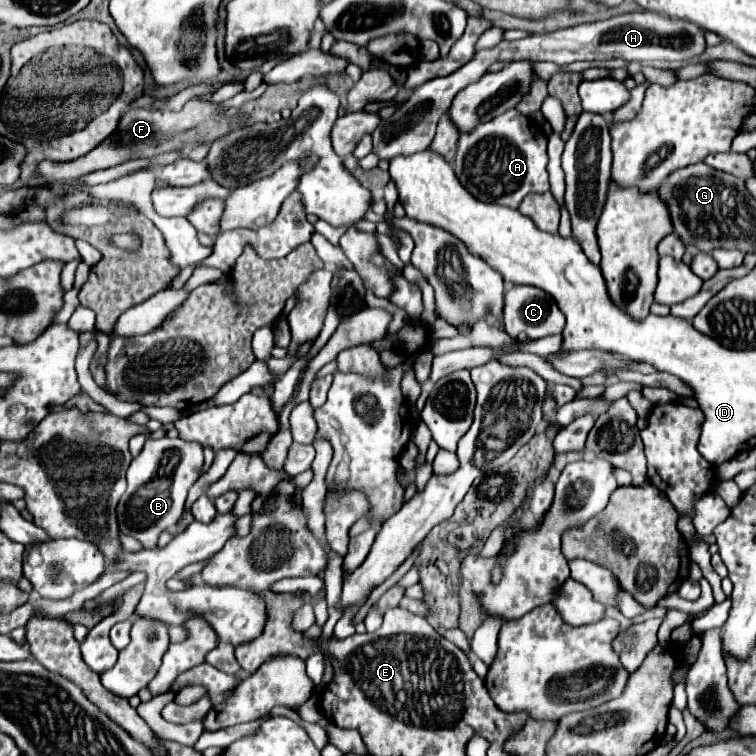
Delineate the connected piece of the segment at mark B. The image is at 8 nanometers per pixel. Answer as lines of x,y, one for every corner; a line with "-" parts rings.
148,439
140,455
130,463
126,471
128,489
116,509
120,533
132,535
146,549
158,547
160,533
178,523
184,511
188,489
200,477
202,463
204,455
198,443
186,443
182,439

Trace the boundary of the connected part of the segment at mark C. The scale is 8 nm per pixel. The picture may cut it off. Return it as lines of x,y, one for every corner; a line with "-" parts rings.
518,285
506,291
502,323
510,337
526,333
530,339
540,339
546,335
560,335
566,319
546,291

